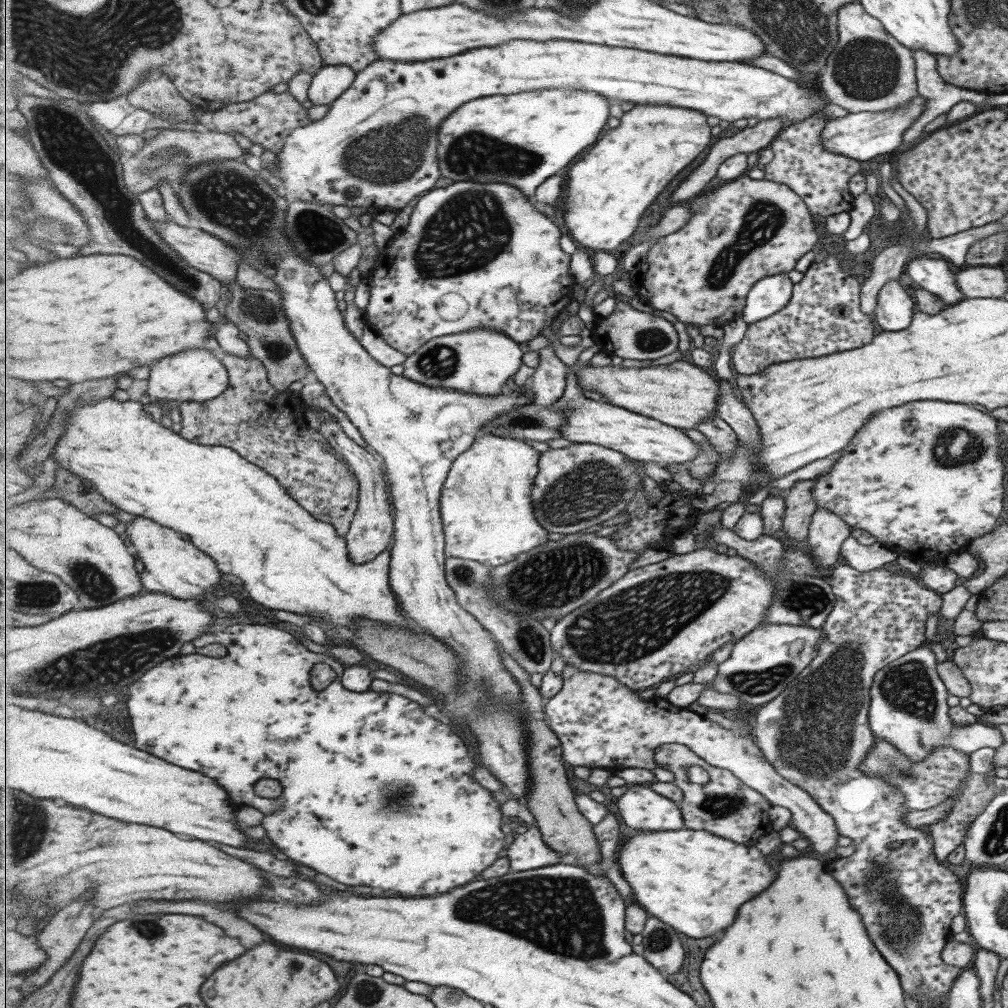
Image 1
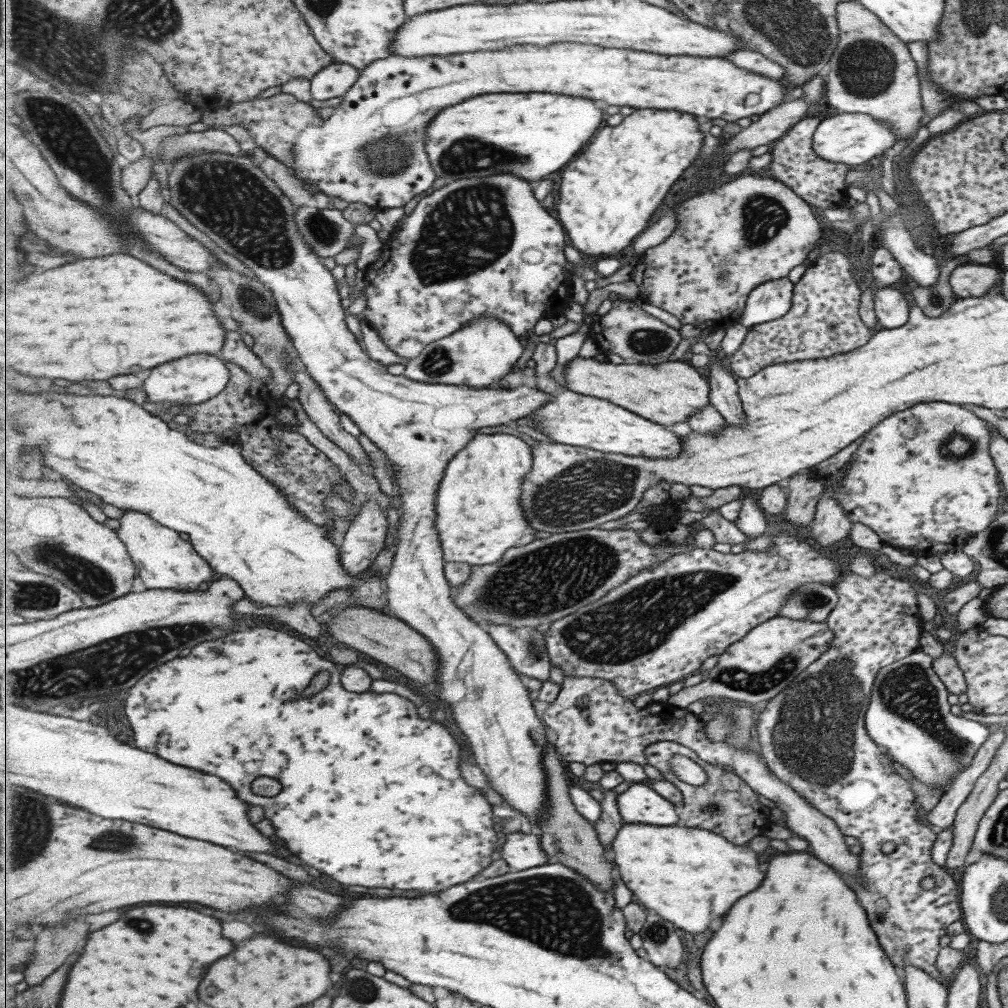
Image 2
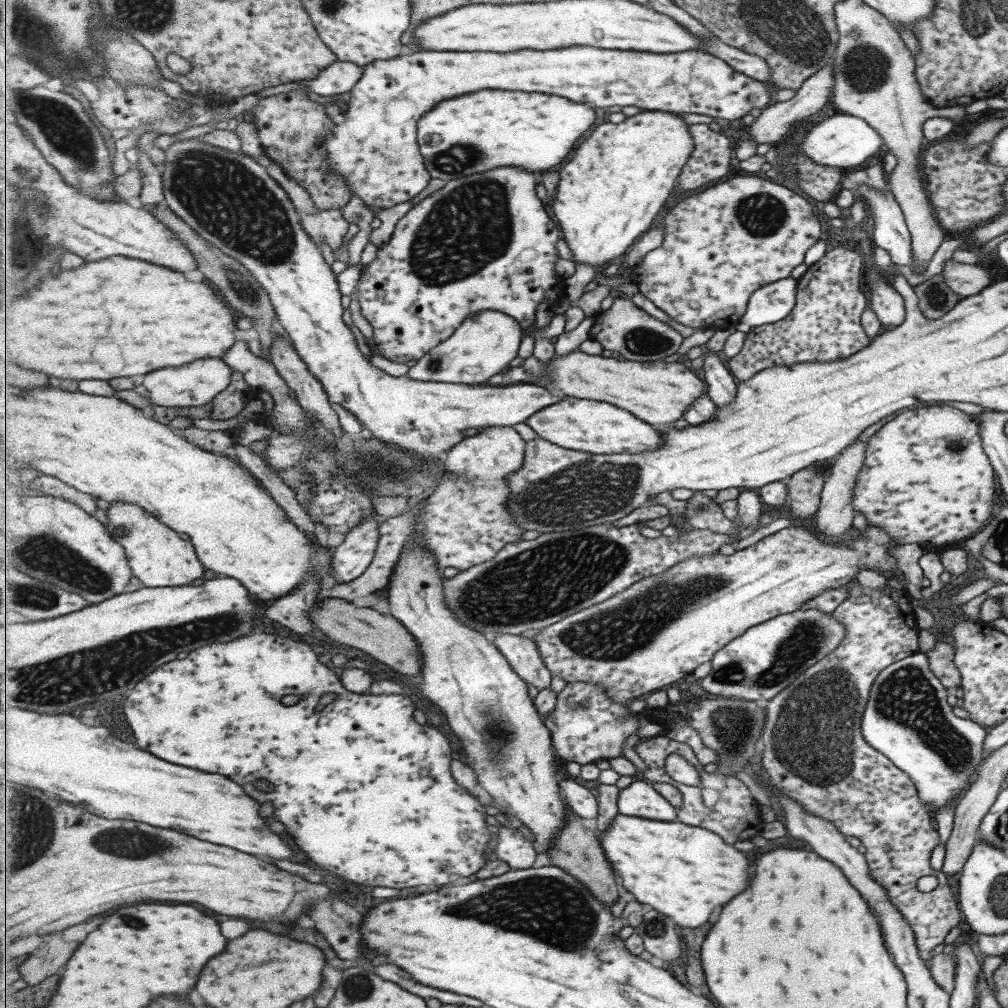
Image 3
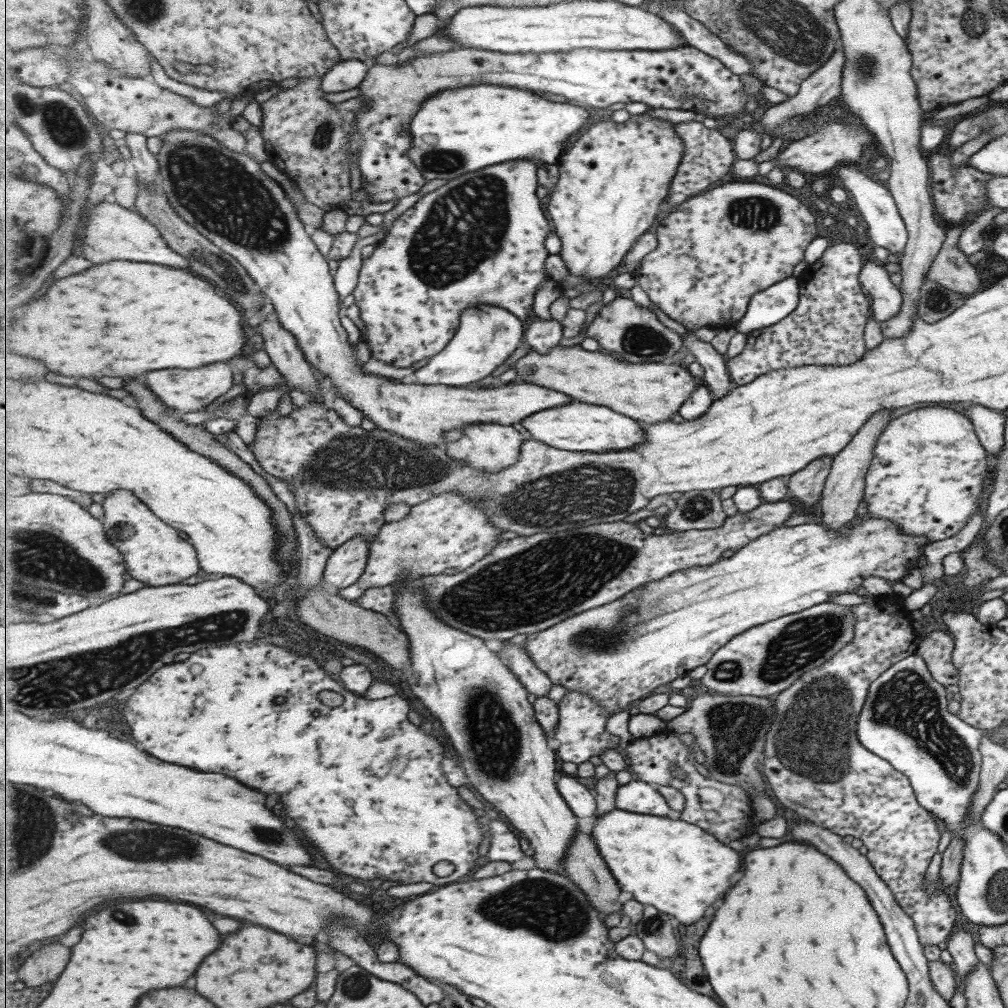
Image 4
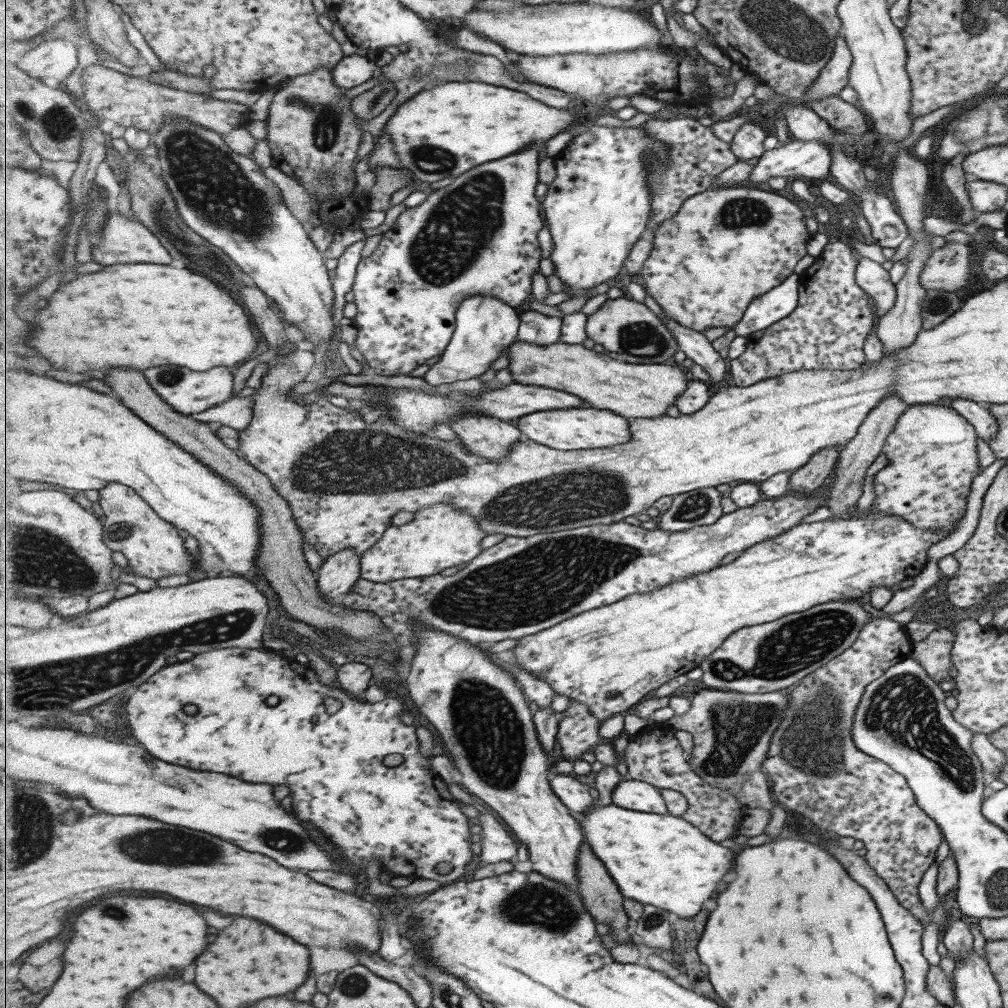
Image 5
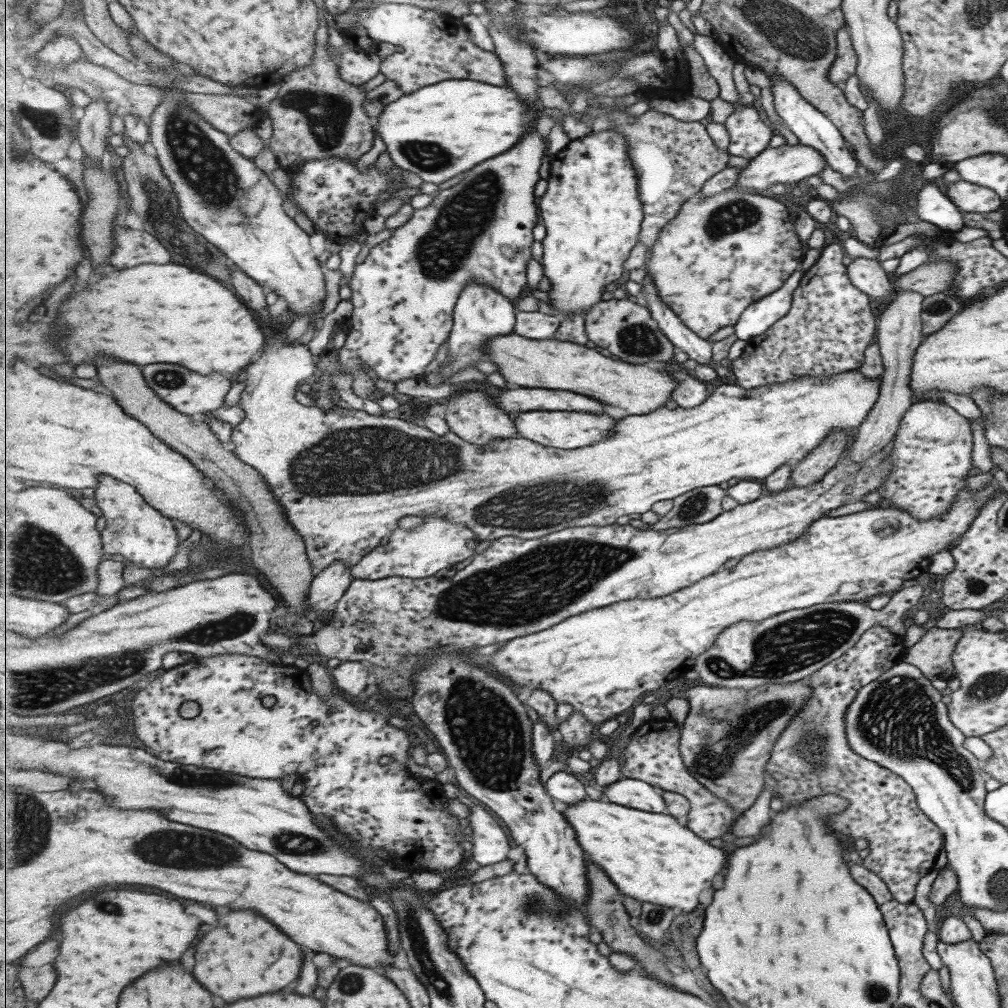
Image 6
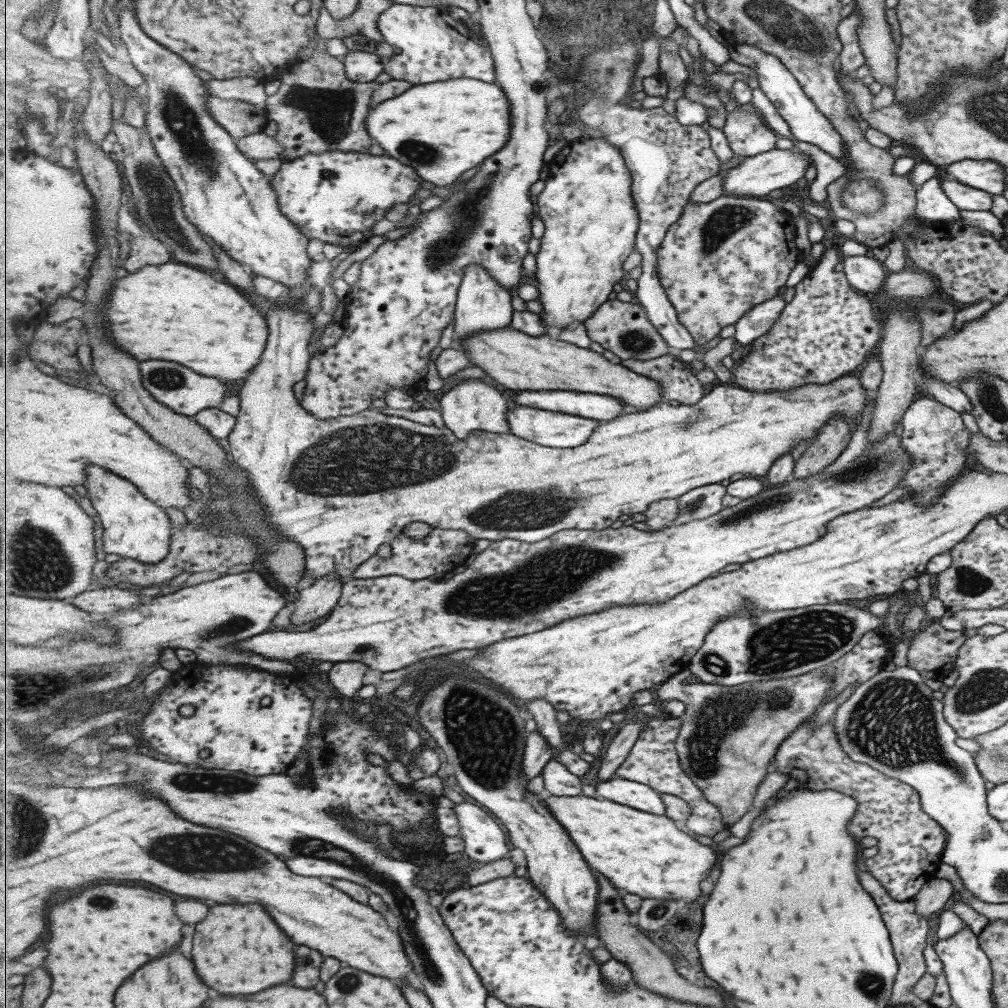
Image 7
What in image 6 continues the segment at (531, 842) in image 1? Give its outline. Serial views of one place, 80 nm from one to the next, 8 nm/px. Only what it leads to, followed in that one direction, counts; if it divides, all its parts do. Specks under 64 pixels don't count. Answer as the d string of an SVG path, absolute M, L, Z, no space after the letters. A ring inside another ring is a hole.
M473 805L469 808L471 834L468 840L472 846L474 860L481 866L502 863L511 852L511 842L501 824L485 808Z

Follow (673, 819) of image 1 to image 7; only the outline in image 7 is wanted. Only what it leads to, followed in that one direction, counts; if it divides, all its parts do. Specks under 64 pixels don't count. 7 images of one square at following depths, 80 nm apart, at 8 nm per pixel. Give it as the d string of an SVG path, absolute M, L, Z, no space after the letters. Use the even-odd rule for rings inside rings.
M615 777L597 783L595 788L600 798L612 800L651 814L666 814L666 804L662 799L663 794L651 788L650 785Z

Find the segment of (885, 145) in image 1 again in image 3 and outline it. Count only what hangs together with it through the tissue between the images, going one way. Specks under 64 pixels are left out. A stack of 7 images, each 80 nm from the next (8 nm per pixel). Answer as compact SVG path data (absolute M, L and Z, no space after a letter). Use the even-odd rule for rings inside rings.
M836 112L827 119L811 127L798 144L798 150L813 163L825 167L851 169L863 164L869 156L873 156L882 146L882 140L876 132L857 116Z

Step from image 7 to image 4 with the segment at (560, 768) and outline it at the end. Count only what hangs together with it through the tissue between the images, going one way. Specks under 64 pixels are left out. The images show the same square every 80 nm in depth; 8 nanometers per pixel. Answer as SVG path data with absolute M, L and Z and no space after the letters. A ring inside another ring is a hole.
M563 775L558 780L558 789L563 798L570 804L571 810L579 818L589 818L598 813L598 802L596 797L591 794L591 789L577 782L571 775Z

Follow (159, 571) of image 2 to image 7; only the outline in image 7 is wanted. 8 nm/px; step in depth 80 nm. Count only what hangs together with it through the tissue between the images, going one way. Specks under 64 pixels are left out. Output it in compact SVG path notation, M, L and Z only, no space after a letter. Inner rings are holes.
M99 465L88 466L87 497L100 518L103 550L109 554L157 564L170 553L173 521L165 509L151 500L134 482Z

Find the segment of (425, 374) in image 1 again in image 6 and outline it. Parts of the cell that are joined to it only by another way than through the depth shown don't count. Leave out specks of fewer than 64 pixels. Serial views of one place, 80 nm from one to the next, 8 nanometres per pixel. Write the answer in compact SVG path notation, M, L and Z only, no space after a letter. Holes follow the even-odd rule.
M469 284L459 298L454 312L454 327L448 340L449 358L452 360L448 367L439 367L439 373L444 376L453 376L455 372L473 366L473 362L487 360L486 348L495 337L515 333L518 310L515 303L501 292L487 286L487 284Z

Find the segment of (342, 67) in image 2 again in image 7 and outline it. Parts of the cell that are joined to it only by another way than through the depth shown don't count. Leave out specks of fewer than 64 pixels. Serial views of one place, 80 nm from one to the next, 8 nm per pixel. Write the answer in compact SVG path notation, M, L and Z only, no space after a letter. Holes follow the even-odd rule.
M349 51L343 58L347 76L360 83L371 82L384 72L385 62L373 52Z

